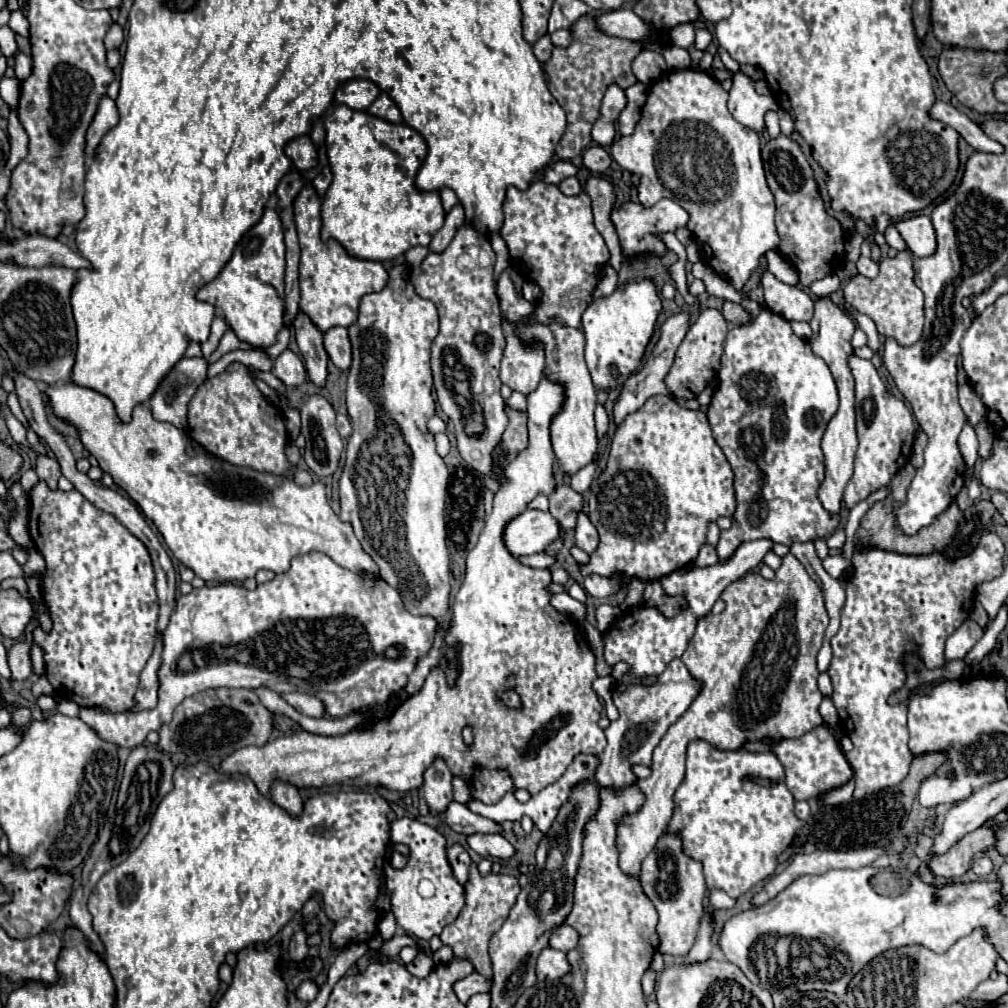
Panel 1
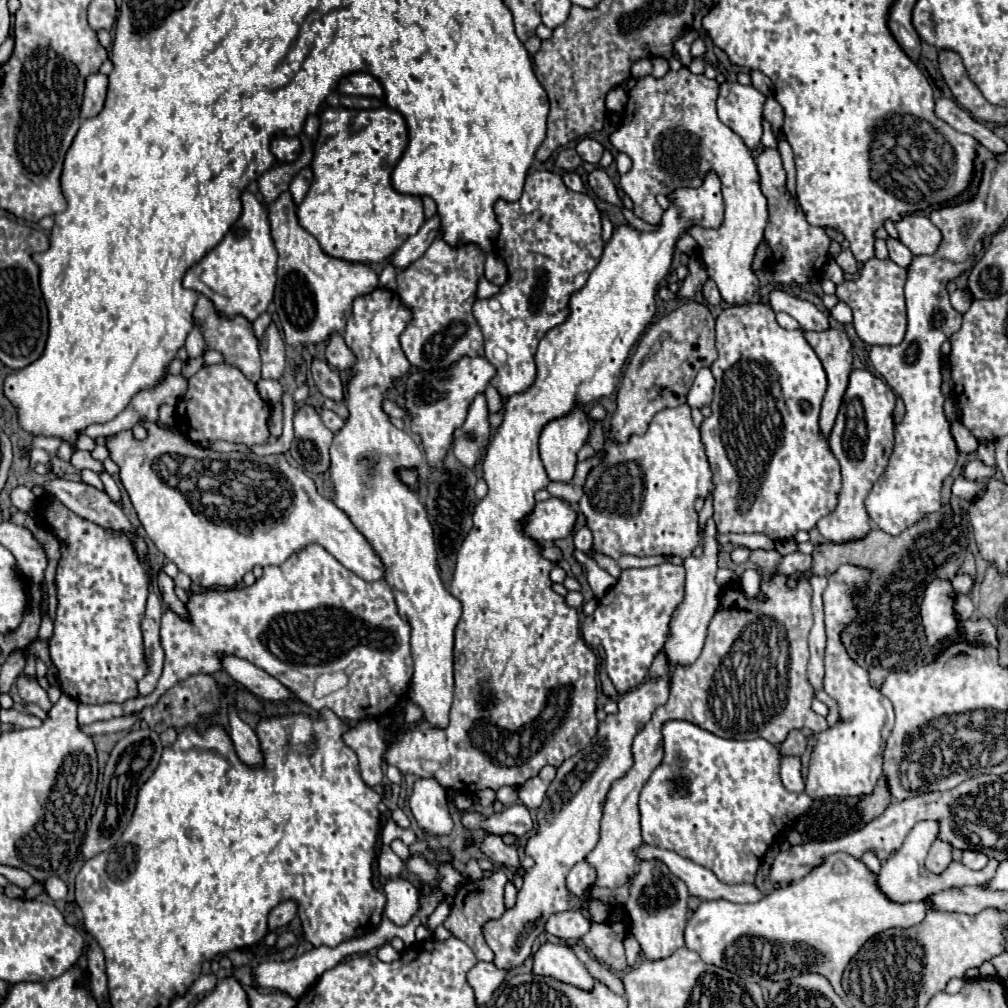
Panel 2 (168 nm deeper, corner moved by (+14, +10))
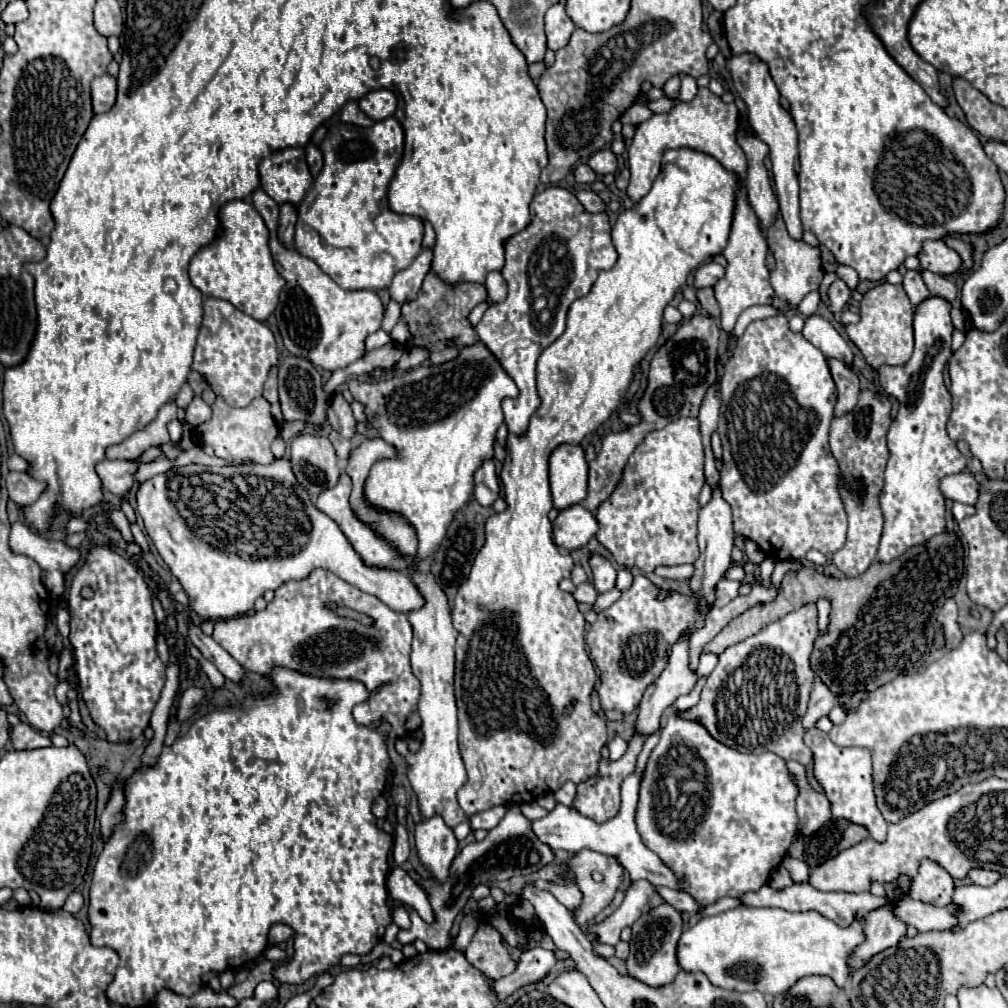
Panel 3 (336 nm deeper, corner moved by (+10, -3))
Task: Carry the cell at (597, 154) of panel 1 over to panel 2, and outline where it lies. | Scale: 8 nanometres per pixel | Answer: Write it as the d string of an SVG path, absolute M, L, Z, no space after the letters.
M584 138L584 140L580 140L580 142L578 142L576 152L580 154L580 158L582 158L584 162L598 164L598 162L600 162L600 158L602 158L604 148L602 148L602 144L600 144L598 140L594 140L594 138Z

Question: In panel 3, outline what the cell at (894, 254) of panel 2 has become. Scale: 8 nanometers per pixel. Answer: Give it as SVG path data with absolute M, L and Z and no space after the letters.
M908 269L908 271L904 273L902 285L904 285L904 291L908 293L908 297L910 297L910 301L912 301L914 307L916 307L920 301L924 301L924 299L930 297L930 291L928 291L928 287L926 287L926 283L924 283L924 279L922 279L922 273L920 273L918 269Z

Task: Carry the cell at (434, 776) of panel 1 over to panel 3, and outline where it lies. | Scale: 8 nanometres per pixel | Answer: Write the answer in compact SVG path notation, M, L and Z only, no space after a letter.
M440 815L428 817L416 825L414 839L420 861L438 881L444 881L448 877L448 867L458 853L458 839L452 827L448 827Z

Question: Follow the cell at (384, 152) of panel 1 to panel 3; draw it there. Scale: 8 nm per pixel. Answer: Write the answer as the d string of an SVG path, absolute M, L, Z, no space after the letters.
M394 119L374 123L372 127L356 127L340 123L334 131L326 135L320 145L324 155L324 167L314 179L312 189L298 205L298 223L294 233L296 251L314 259L320 269L330 275L342 289L384 289L390 287L392 277L406 269L422 249L424 223L420 217L400 215L388 207L388 185L402 161L404 153L404 129Z

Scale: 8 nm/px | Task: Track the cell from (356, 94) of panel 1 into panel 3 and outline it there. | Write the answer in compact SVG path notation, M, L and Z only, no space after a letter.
M376 89L370 91L366 97L362 97L358 101L360 109L374 121L382 121L390 115L394 115L396 111L396 95L388 89Z

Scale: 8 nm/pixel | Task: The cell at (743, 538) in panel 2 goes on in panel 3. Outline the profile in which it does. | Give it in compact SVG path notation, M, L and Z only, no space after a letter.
M764 557L764 561L760 563L760 579L762 579L762 585L770 585L772 571L774 571L774 561L770 557Z

